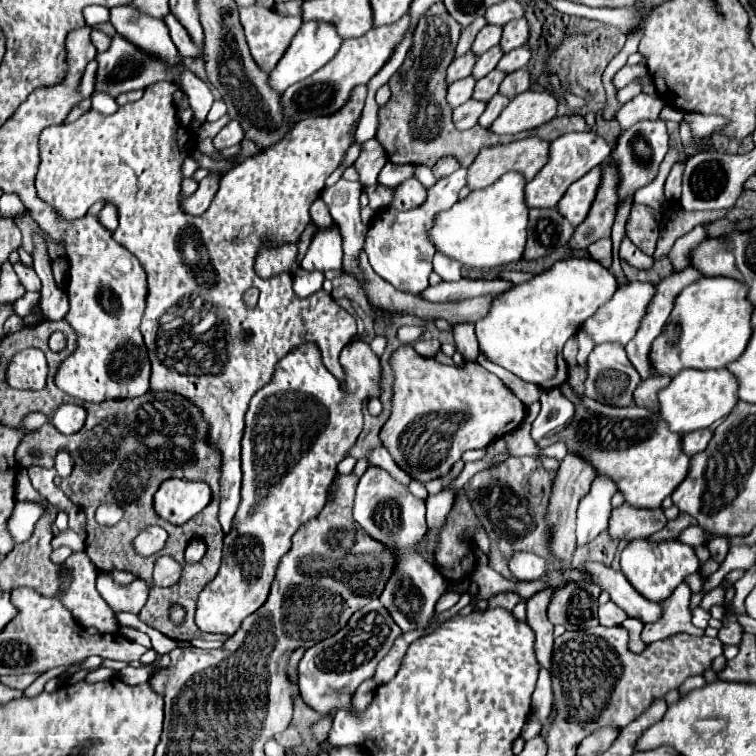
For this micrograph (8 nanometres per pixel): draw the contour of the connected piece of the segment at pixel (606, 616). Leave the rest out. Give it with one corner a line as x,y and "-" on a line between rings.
614,602
600,604
598,616
600,616
600,624
602,626
620,626
628,618
626,612
622,608
618,608

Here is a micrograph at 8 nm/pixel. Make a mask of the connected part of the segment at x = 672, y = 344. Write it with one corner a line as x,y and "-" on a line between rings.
706,276
686,286
678,294
662,334
654,340
650,358
656,374
676,376
682,368
726,368
730,362
738,360
752,336
750,318
754,304
746,296
746,284
724,276

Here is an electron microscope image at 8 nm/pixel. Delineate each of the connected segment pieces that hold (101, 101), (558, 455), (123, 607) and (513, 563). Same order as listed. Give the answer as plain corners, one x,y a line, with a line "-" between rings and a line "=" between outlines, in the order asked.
94,94
90,100
92,100
92,108
98,110
100,114
114,114
114,110
118,110
116,100
106,94
=
558,440
554,446
548,446
548,448
544,448
544,450
540,450
544,456
552,456
552,458
556,458
556,460
560,460
562,462
562,458
566,456
566,444
564,444
564,440
=
108,574
98,576
98,592
106,604
118,612
138,614
148,600
148,584
134,580
130,584
116,584
=
514,552
514,556
510,558
510,572
514,574
516,580
524,580
524,582
532,582
542,578
550,566
548,562
532,552

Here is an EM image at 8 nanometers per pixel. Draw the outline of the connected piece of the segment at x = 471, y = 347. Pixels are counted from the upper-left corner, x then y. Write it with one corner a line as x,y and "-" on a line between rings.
466,322
466,324
454,324
454,340
456,340
456,348
464,358
476,358
476,334
474,334
474,324

